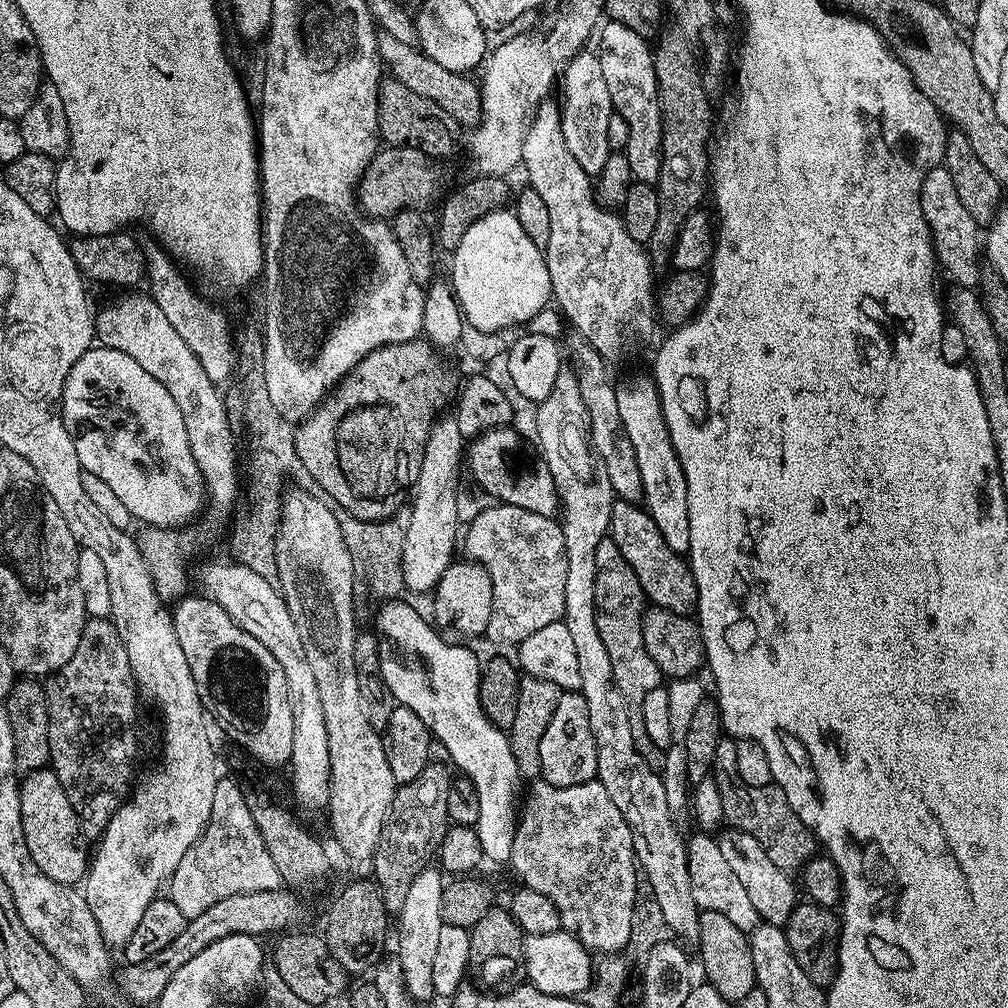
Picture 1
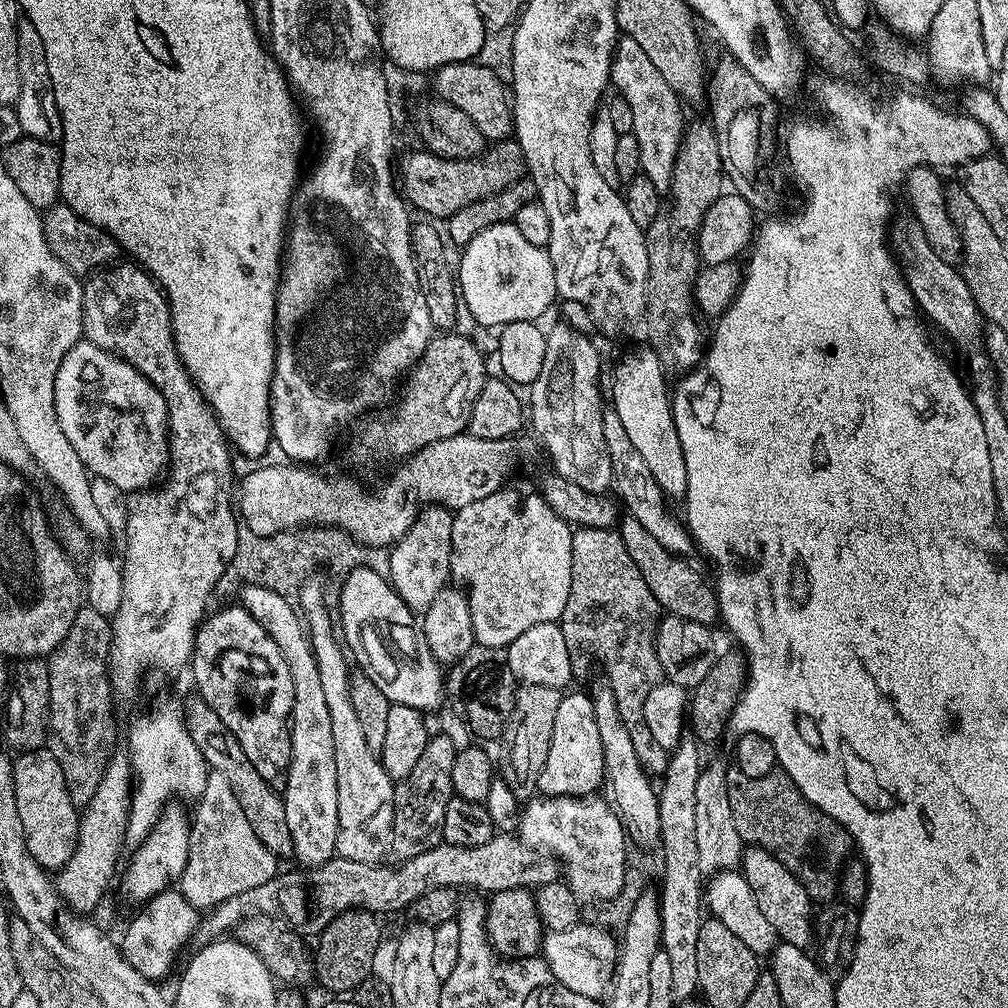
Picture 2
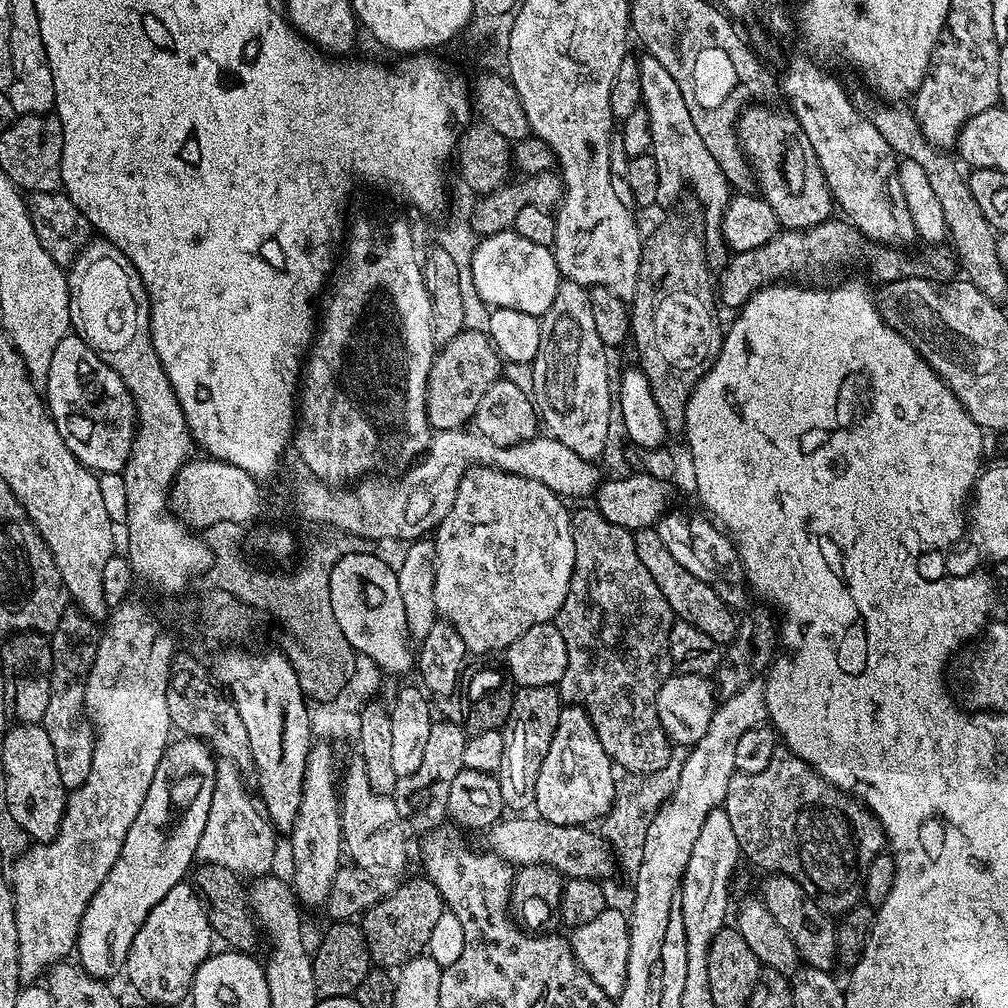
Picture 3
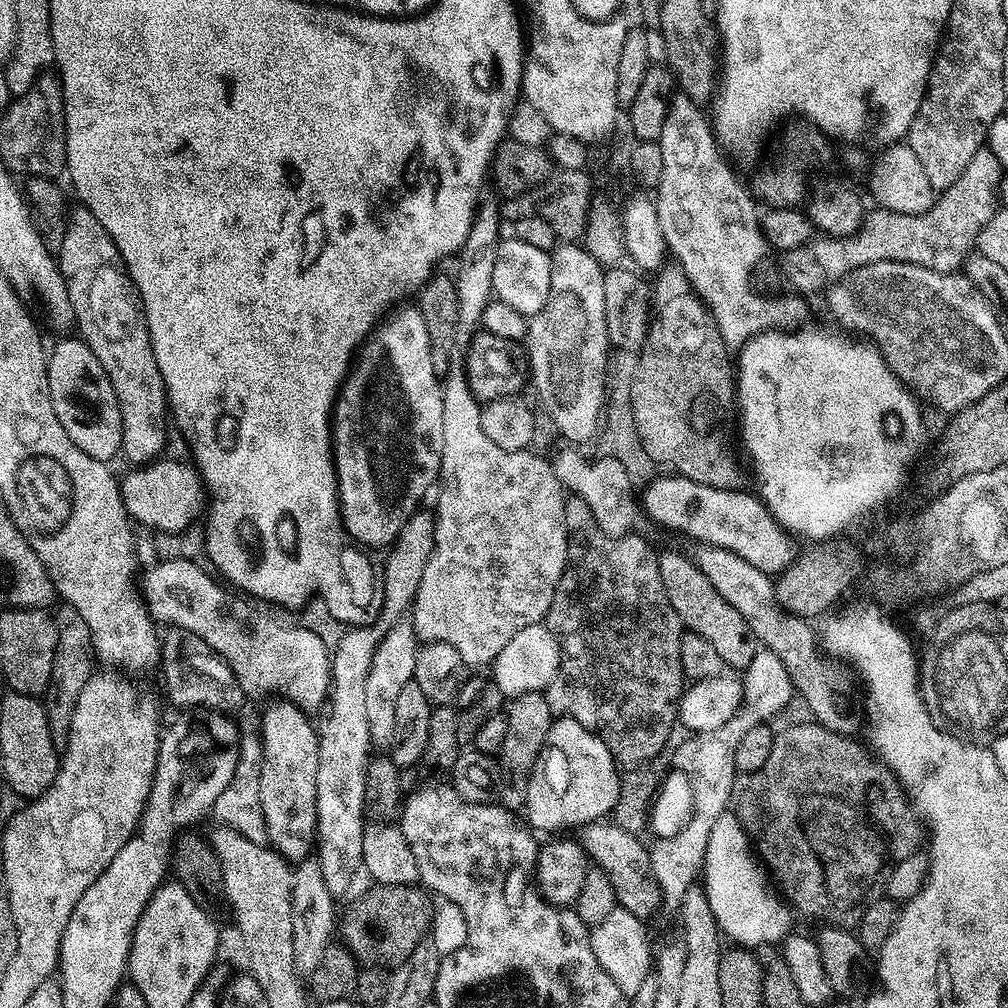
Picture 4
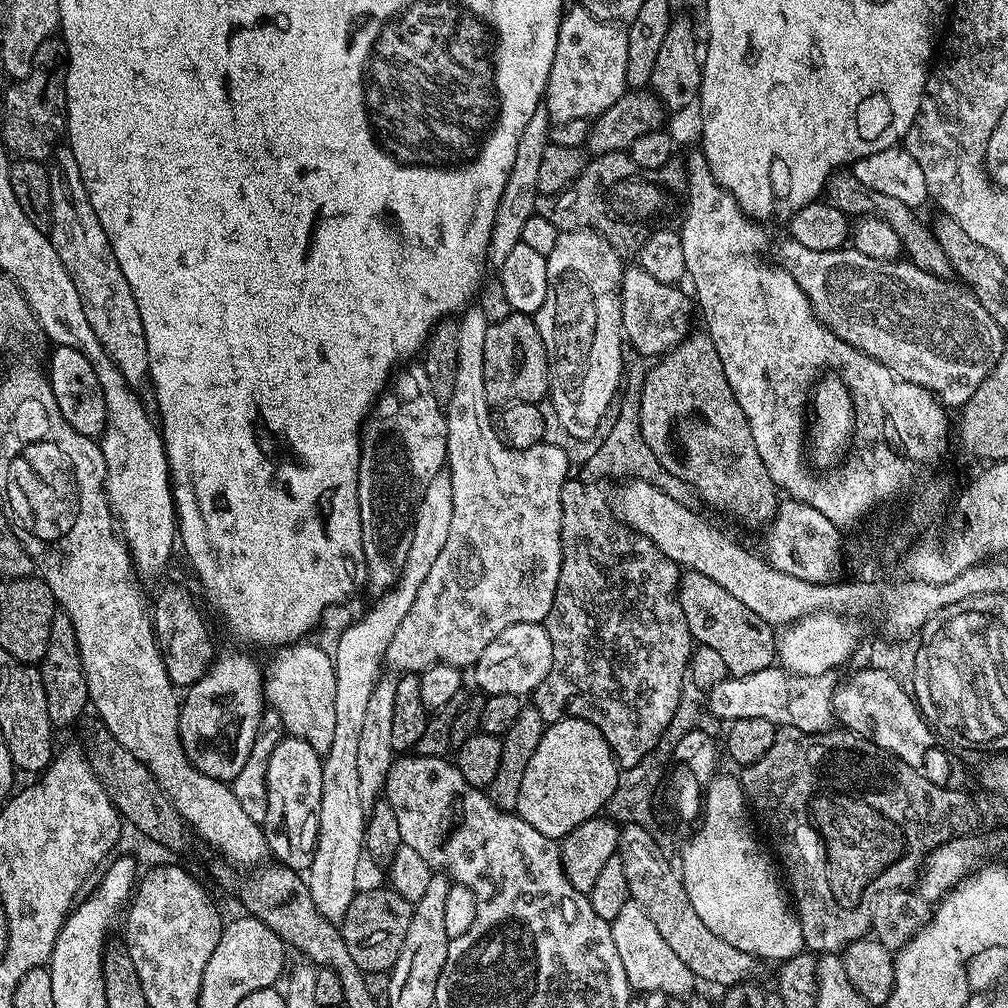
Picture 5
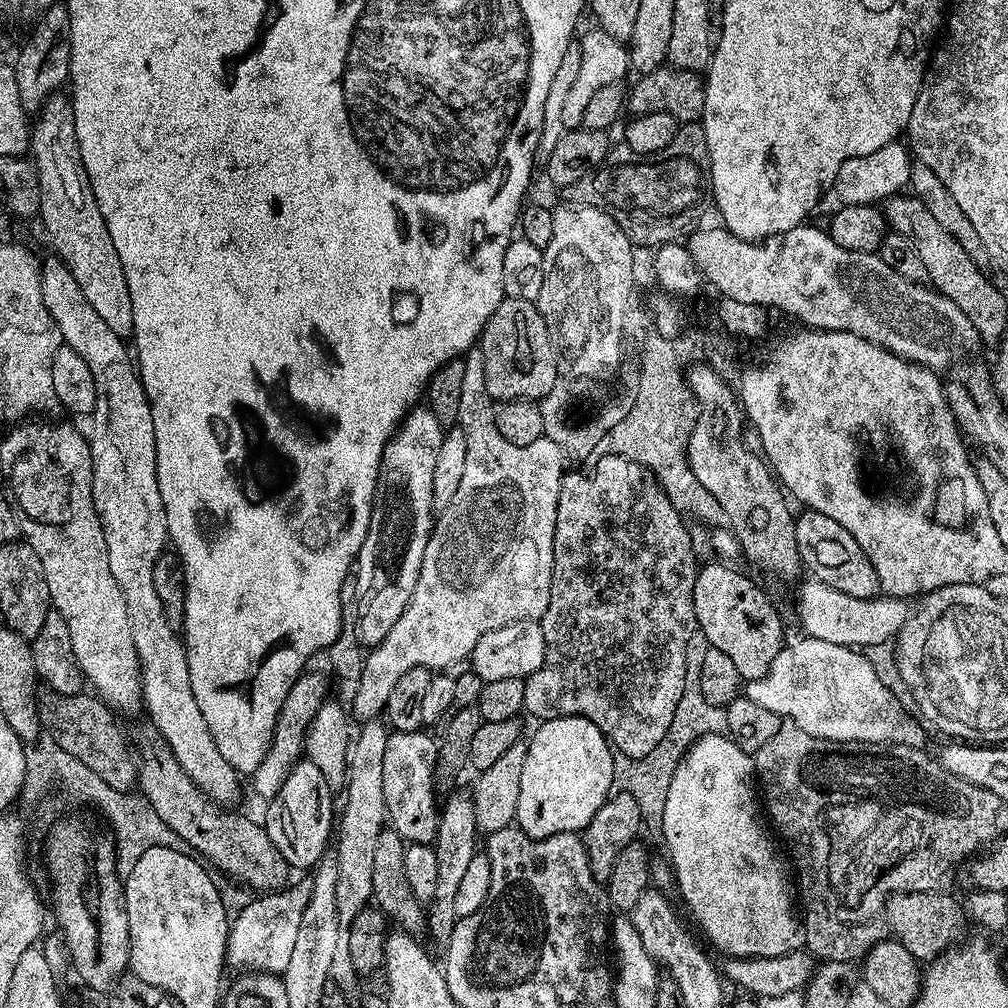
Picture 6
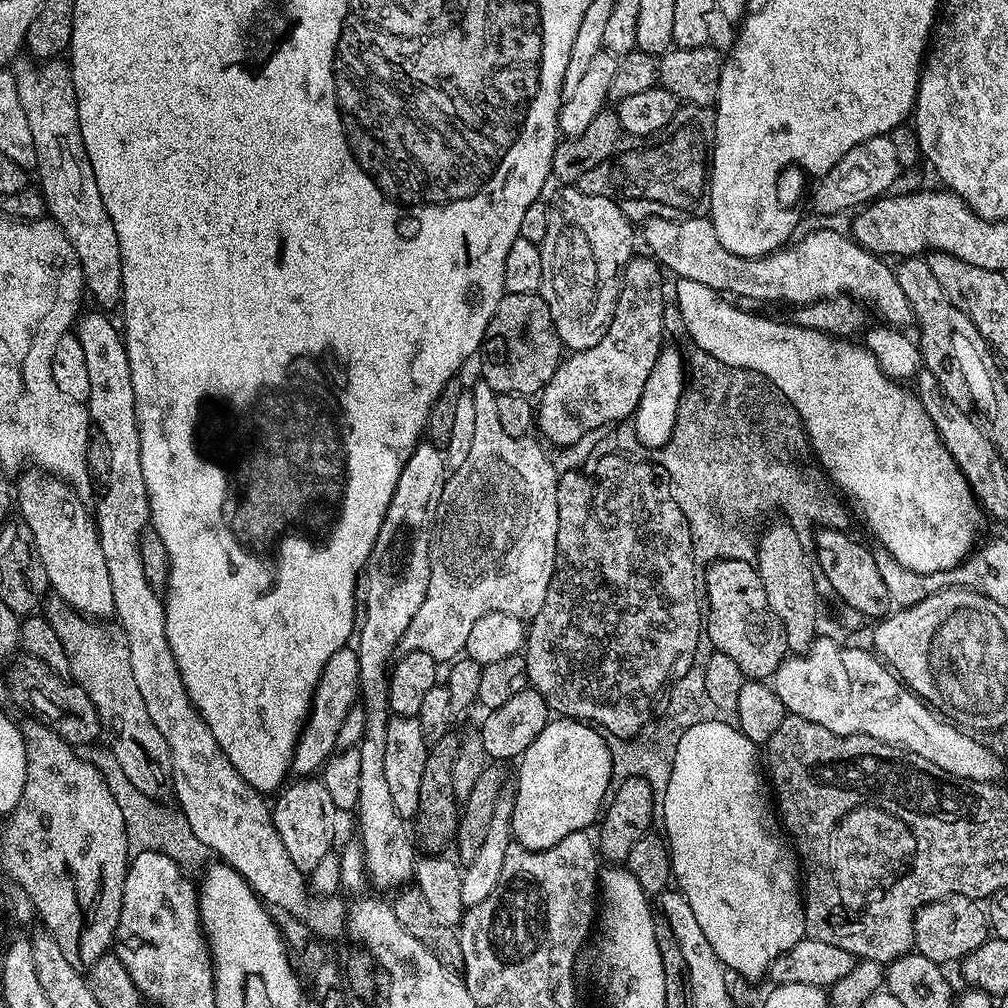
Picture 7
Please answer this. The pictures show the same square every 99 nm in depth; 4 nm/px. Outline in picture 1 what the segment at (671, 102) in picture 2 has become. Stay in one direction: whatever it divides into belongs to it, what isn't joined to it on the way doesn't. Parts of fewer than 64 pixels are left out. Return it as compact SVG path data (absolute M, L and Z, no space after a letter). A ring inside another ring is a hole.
M608 20L598 29L600 48L598 55L602 66L602 78L606 78L606 90L610 90L612 111L626 121L630 130L630 142L626 142L623 153L627 156L632 175L641 184L658 182L660 173L660 151L662 150L662 110L652 65L653 49L649 41L639 36L630 26Z

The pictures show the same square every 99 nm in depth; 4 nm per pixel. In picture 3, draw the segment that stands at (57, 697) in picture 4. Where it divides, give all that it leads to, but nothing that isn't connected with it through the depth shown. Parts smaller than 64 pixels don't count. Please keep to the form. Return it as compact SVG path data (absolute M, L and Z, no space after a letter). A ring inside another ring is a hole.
M70 606L64 611L58 626L50 634L52 642L50 702L46 706L42 723L46 734L50 734L50 743L54 746L54 758L58 762L58 774L62 777L62 786L65 790L82 786L82 782L86 782L86 778L90 776L94 762L96 734L92 731L92 722L84 710L84 699L88 675L94 666L101 635L97 621L75 606Z

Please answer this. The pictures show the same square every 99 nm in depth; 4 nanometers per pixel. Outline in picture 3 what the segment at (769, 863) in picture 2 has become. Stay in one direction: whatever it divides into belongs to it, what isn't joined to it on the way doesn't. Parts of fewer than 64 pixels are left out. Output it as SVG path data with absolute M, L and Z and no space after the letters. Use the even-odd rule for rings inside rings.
M772 874L767 879L764 889L758 892L759 899L763 900L766 910L770 910L774 922L778 922L778 926L782 926L790 934L801 961L807 967L832 972L838 964L836 920L829 913L823 912L814 902L814 898L810 898L810 894L806 894L806 890L802 890L802 886L794 882L794 878Z

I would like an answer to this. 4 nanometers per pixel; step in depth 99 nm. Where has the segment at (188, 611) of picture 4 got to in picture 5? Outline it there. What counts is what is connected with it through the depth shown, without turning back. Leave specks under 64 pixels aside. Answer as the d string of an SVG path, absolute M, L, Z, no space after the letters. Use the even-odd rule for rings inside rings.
M297 642L283 645L271 653L272 661L263 669L264 699L280 715L287 735L297 736L310 742L314 750L323 758L334 742L334 686L336 685L336 666L331 655L328 656L316 644Z

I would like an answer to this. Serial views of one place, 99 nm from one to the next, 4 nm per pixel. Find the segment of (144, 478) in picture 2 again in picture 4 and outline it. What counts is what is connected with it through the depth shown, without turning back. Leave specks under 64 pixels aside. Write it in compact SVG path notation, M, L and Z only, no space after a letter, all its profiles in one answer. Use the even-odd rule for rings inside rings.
M60 338L53 348L47 353L48 358L48 393L50 394L50 402L54 406L54 414L58 414L58 422L62 422L62 430L66 430L66 434L70 434L70 442L74 442L74 446L78 446L78 450L82 450L86 454L90 454L90 458L98 458L99 460L111 461L111 456L121 451L120 443L122 442L122 414L118 410L118 398L114 394L114 386L110 386L110 378L106 378L106 370L102 370L102 362L98 362L98 358L94 358L94 354L90 350L90 346L86 346L84 341L79 338L73 340L64 340L68 338Z

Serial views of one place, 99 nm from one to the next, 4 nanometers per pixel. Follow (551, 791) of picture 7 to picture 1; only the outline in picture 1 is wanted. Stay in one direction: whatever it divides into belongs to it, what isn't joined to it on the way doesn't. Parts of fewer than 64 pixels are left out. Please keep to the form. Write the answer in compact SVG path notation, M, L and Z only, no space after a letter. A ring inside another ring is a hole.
M579 690L561 691L558 706L554 706L554 718L550 718L546 734L542 734L540 757L540 776L554 786L578 786L579 783L590 783L597 779L598 750L594 742L594 733L590 731L590 714L586 711L586 698Z

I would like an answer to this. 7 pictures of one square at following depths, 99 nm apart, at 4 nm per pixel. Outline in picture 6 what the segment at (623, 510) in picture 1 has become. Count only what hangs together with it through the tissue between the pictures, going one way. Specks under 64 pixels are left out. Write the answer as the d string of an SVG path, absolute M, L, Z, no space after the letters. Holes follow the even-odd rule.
M716 562L720 564L708 564L699 569L694 582L694 614L697 616L697 626L699 635L708 639L707 647L722 650L722 654L727 654L734 667L738 669L741 681L757 680L770 670L770 662L778 658L781 648L786 643L784 637L784 624L780 621L780 616L776 613L776 608L772 605L772 600L747 576L744 572L739 572L736 568L731 568L731 563Z

